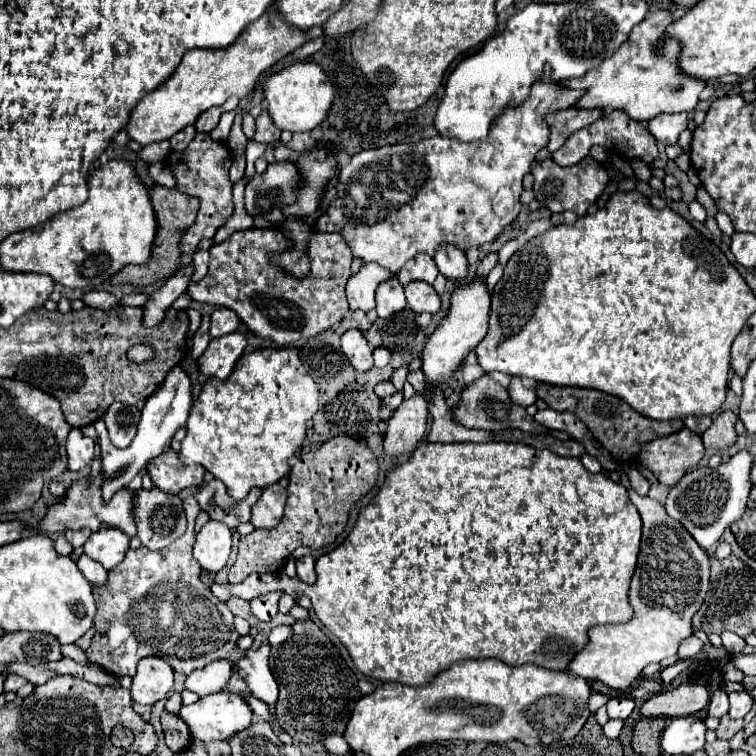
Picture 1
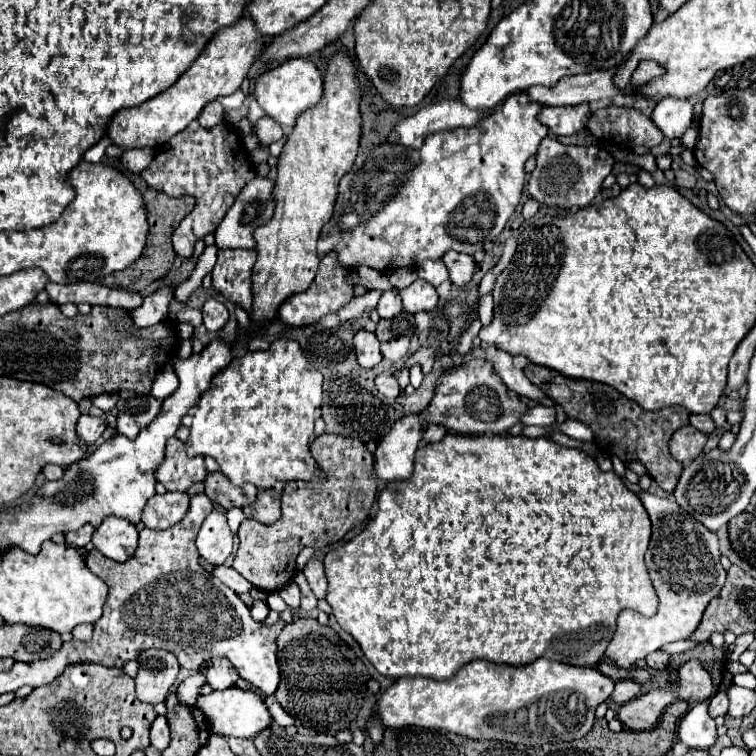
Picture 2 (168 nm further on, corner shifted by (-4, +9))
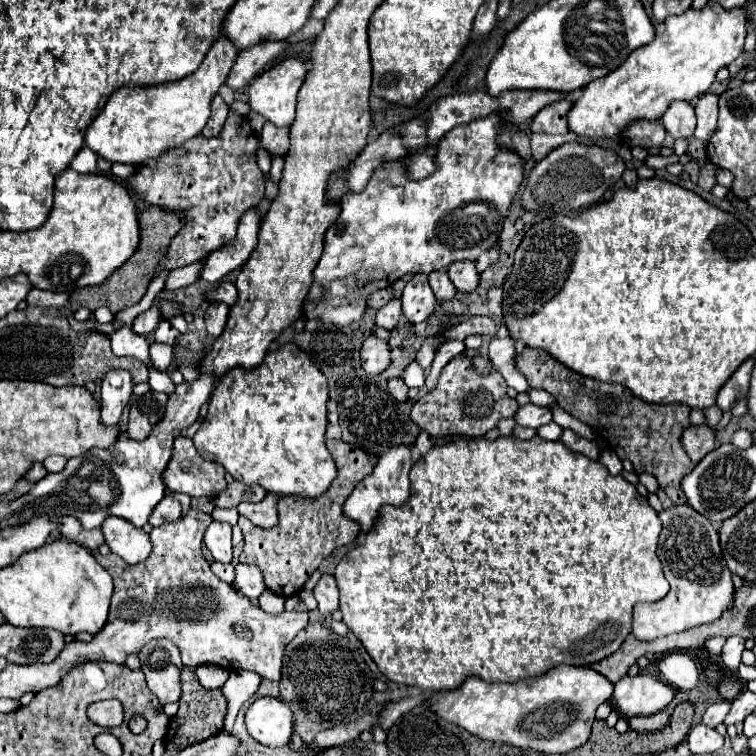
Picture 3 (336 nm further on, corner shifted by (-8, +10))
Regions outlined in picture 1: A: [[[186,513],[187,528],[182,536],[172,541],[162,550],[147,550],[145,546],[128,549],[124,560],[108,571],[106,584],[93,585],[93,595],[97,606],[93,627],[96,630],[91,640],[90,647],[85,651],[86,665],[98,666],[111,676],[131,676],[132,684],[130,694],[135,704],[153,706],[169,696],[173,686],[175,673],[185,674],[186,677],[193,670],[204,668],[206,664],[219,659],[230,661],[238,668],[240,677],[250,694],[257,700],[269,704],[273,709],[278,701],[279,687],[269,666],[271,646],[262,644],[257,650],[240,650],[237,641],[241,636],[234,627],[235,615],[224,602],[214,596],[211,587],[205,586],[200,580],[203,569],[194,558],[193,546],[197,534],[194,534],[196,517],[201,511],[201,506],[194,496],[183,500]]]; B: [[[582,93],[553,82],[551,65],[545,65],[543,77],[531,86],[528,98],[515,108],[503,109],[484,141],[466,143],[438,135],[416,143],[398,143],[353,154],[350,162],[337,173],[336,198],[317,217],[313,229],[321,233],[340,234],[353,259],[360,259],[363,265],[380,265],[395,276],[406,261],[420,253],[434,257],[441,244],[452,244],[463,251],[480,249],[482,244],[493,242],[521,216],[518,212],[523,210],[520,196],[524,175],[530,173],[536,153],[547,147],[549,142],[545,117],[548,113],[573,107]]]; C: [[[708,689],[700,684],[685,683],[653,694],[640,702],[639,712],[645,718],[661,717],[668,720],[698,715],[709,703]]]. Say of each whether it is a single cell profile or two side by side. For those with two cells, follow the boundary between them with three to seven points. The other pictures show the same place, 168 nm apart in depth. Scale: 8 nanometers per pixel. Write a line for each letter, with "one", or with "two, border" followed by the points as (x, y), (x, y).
A: two, border (175, 672), (161, 657), (145, 655), (137, 662), (133, 677)
B: one
C: one

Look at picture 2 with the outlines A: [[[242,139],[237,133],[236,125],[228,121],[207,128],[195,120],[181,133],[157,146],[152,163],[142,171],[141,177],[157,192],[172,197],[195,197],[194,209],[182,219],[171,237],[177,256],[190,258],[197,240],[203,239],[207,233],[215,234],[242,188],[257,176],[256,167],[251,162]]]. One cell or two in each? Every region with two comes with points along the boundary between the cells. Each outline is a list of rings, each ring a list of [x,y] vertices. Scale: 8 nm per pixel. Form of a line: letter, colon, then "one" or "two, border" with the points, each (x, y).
A: one

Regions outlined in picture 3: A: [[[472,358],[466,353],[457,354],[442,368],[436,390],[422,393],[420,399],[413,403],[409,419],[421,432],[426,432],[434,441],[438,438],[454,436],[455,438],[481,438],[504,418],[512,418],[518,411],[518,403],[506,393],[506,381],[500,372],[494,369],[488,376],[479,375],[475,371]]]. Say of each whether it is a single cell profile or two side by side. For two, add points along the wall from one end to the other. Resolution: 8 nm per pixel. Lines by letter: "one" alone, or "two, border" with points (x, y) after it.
A: one

